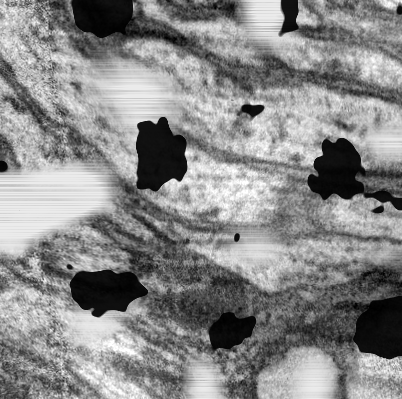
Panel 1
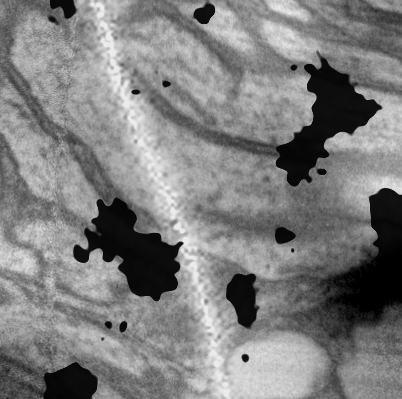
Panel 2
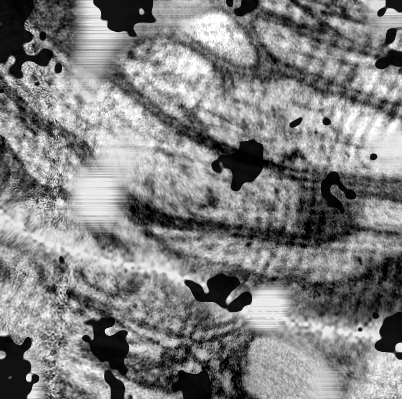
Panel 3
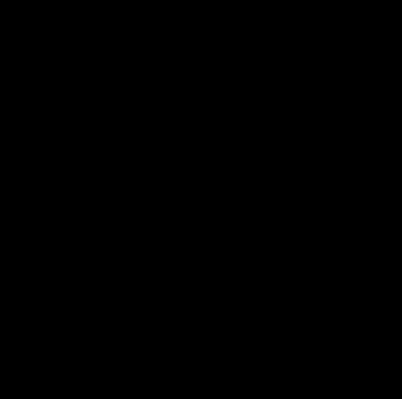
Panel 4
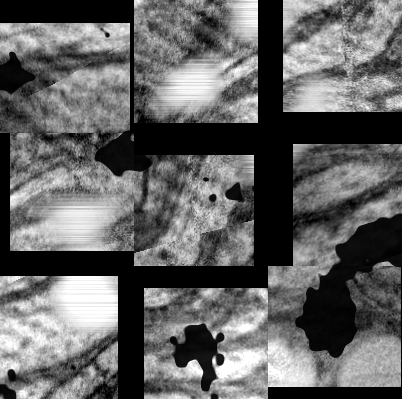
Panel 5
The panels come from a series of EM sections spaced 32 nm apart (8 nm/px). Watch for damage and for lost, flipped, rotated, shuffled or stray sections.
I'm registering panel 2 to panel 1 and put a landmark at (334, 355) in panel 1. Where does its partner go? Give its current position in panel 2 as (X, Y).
(328, 346)

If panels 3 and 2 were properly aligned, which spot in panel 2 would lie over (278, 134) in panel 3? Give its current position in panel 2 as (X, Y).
(295, 121)

